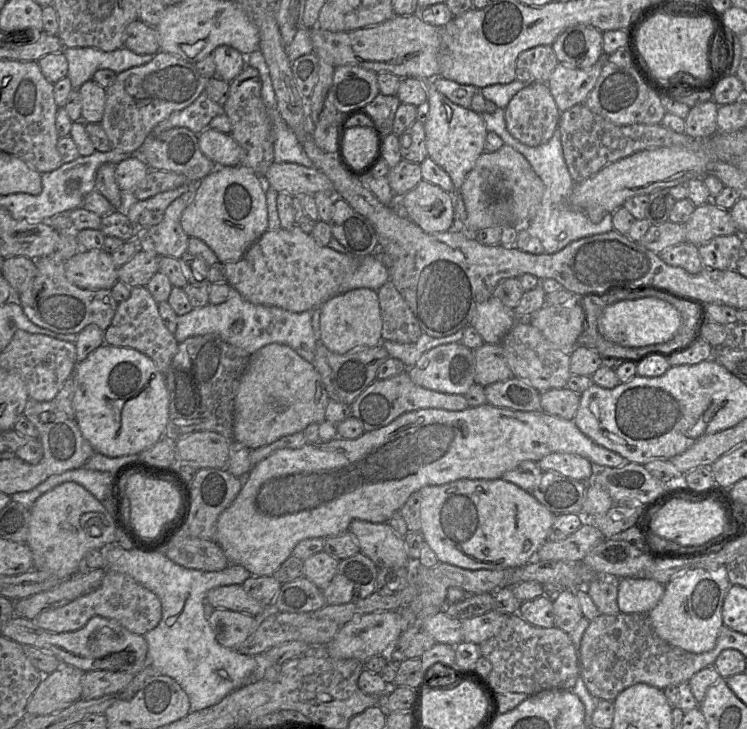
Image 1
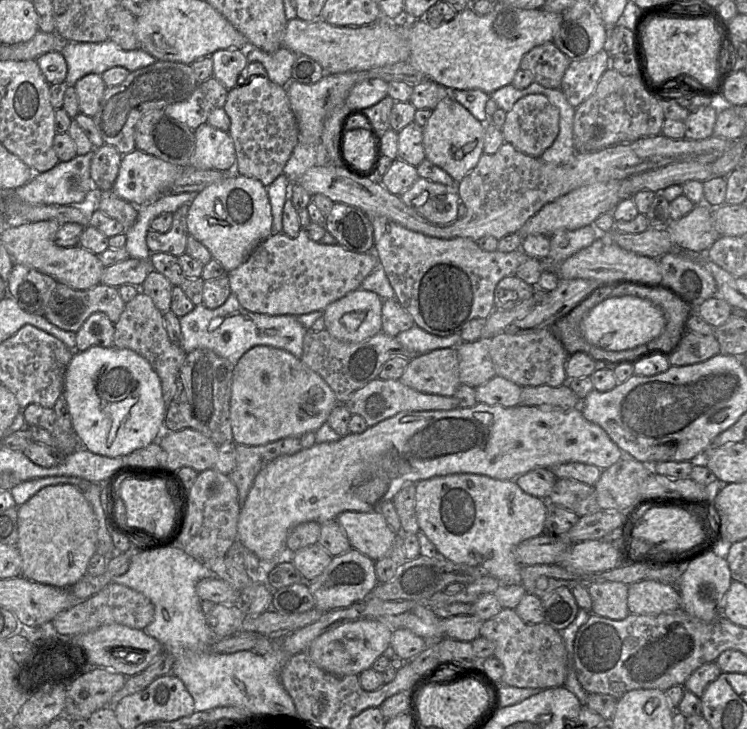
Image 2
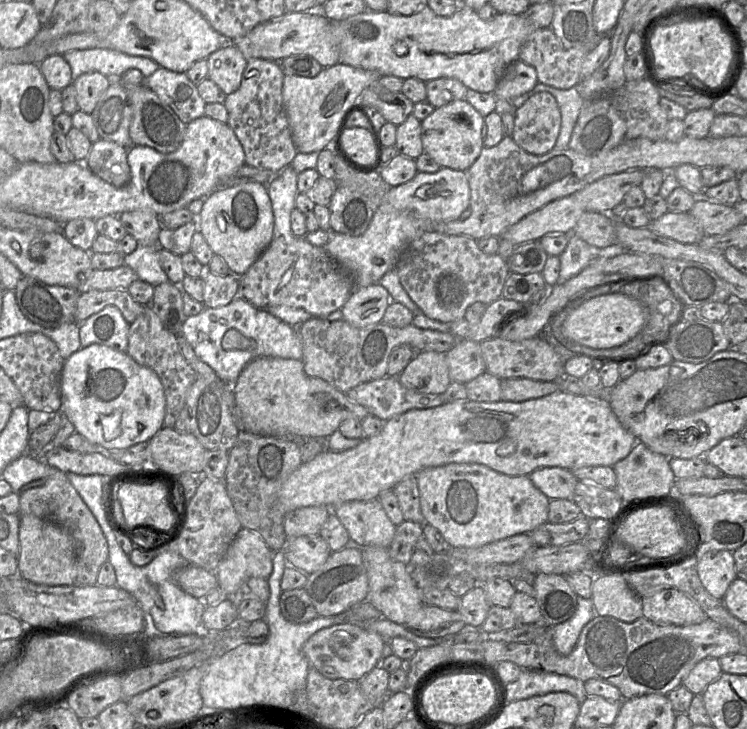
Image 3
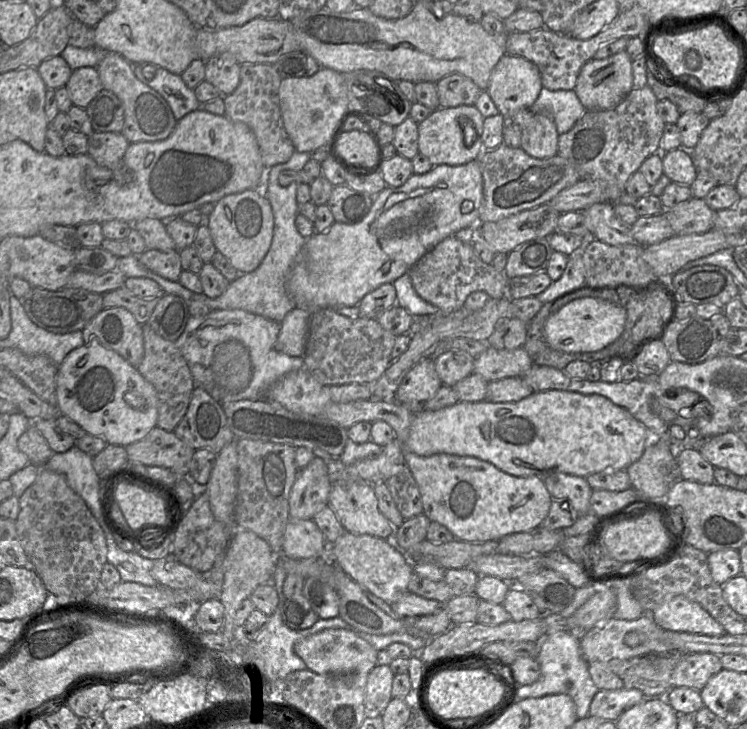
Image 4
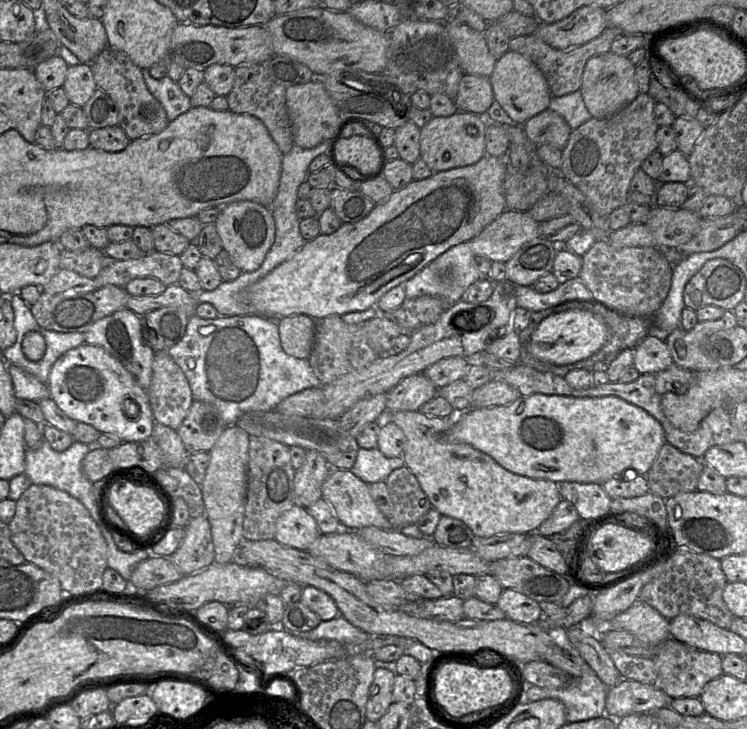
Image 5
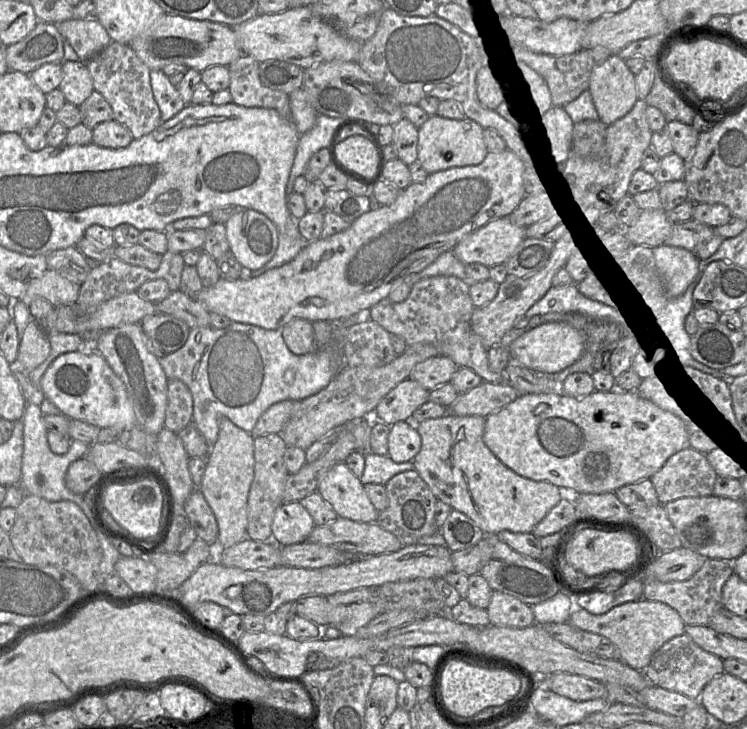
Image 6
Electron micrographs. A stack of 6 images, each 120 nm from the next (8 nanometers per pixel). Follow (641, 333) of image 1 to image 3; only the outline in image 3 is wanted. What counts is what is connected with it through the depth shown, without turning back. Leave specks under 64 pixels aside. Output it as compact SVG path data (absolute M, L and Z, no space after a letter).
M622 294L592 298L574 309L564 320L559 335L568 343L594 349L618 347L634 338L646 323L646 314L633 299Z

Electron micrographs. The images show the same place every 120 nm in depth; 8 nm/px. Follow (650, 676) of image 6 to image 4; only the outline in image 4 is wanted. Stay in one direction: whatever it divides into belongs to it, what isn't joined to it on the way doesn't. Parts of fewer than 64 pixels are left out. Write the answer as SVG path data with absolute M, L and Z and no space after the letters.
M712 653L683 655L671 675L671 686L688 687L700 692L709 679L723 669L720 659Z

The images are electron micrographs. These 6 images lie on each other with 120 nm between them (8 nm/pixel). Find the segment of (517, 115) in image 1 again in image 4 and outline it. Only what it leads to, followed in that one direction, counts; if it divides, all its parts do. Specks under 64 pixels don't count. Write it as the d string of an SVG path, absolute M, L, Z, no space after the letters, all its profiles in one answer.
M534 114L521 133L520 148L531 157L547 159L557 155L559 134L555 122L548 114Z

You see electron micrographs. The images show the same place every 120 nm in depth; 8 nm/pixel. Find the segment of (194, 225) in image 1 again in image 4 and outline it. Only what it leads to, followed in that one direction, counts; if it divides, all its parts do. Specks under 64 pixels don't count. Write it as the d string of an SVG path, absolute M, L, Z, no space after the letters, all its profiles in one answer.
M260 189L246 190L223 197L215 204L212 213L205 222L209 228L216 251L225 256L239 274L254 271L263 261L272 243L273 212L269 200Z

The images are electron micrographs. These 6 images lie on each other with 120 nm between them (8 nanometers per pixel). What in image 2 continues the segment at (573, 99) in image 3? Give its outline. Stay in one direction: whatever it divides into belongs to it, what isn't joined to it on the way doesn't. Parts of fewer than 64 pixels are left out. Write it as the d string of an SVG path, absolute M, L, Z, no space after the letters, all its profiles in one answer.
M534 82L529 87L529 94L543 94L559 110L559 134L554 143L540 156L541 160L553 164L571 162L575 155L573 124L576 108L567 100L560 88L545 88Z

